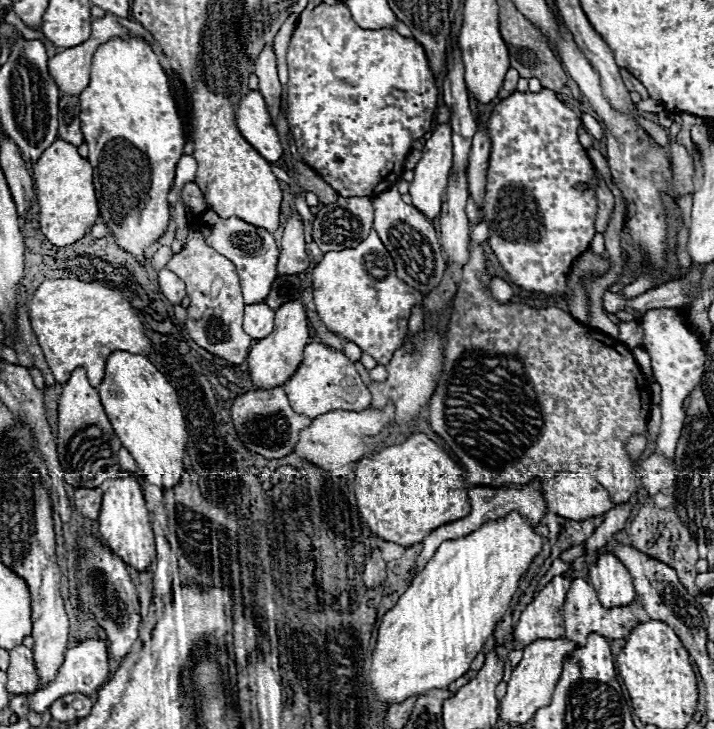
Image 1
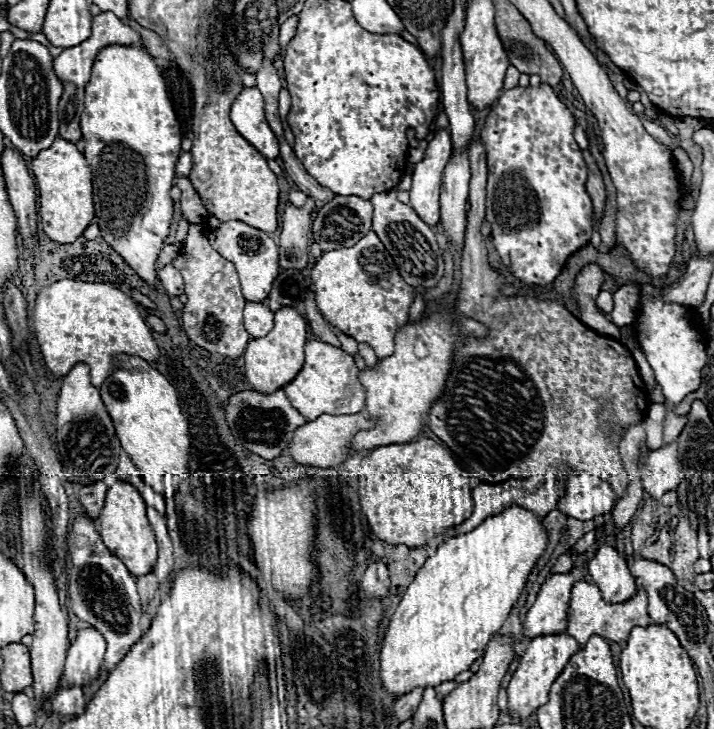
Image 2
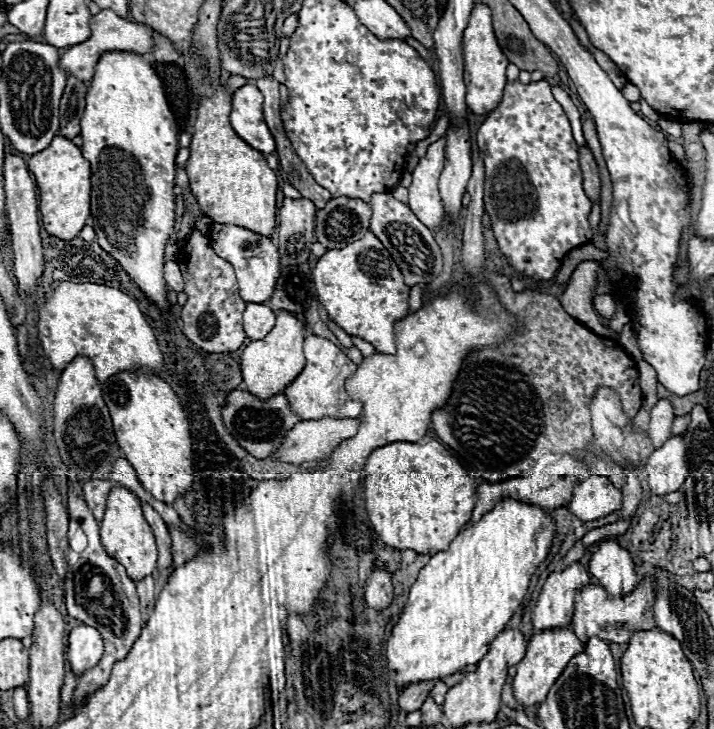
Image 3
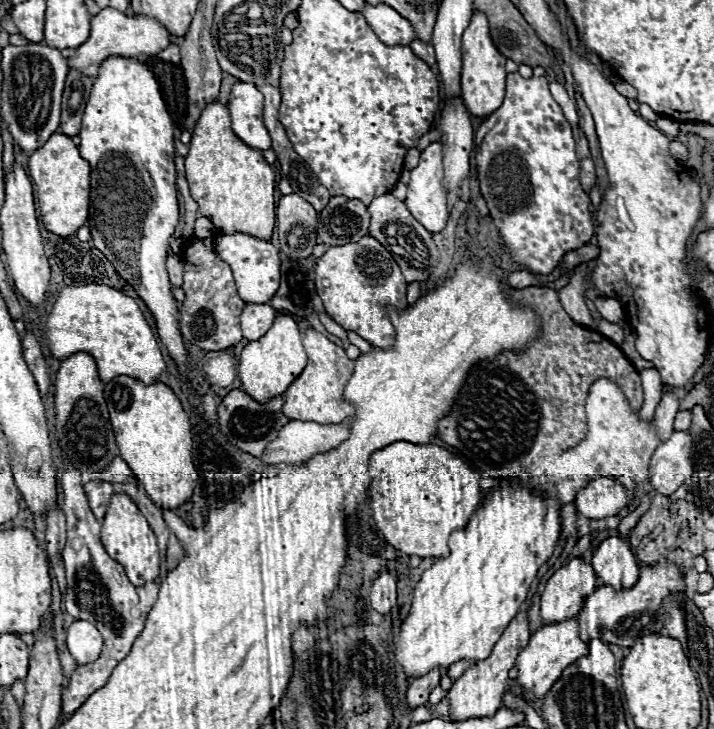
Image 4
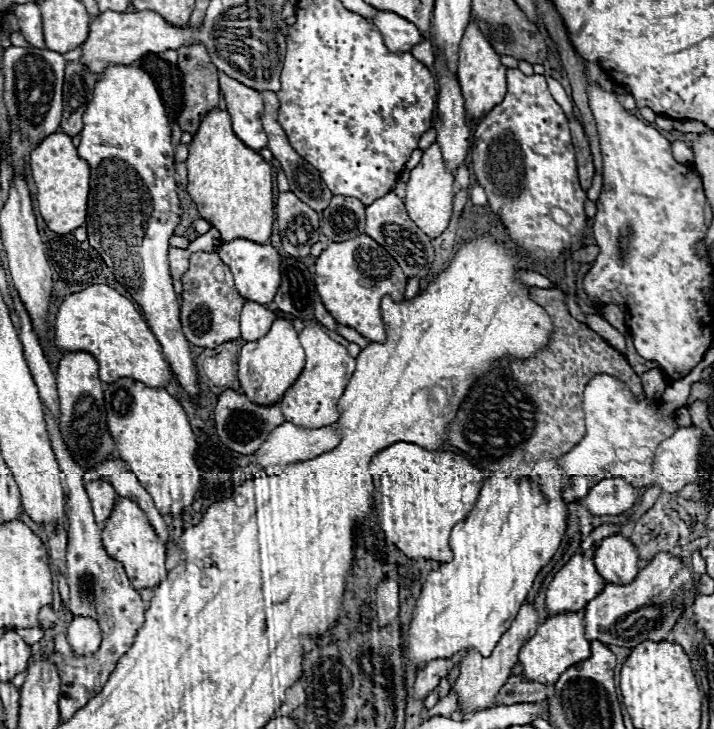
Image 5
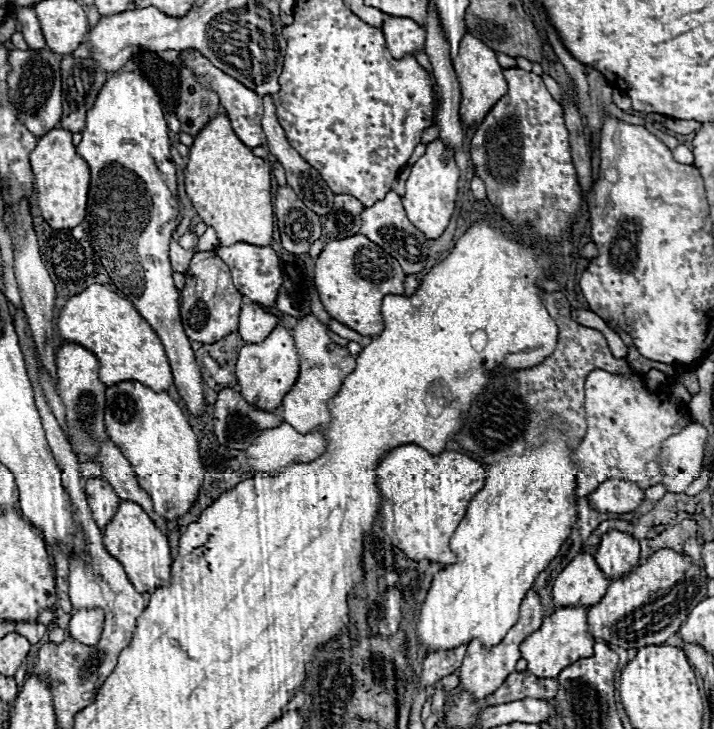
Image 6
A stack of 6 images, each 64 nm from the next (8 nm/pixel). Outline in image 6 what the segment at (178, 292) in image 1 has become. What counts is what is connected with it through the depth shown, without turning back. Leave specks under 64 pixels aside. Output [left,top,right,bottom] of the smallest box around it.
[170,240,192,272]

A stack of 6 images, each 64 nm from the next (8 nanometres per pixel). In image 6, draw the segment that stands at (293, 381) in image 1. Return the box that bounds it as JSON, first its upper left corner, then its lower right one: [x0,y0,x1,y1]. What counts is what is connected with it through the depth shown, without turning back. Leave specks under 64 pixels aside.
[280,314,356,432]

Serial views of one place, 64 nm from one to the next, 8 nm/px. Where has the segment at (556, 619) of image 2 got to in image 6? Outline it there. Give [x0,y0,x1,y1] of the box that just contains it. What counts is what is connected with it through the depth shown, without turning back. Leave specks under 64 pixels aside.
[552,554,610,606]

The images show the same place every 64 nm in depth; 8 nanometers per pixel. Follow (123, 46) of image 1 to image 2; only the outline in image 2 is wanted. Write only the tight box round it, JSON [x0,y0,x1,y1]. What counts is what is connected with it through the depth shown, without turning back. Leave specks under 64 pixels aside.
[80,44,182,286]

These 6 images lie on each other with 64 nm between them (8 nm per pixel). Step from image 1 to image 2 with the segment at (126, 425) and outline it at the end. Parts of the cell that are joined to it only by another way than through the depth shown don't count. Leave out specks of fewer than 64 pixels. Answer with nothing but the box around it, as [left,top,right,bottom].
[100,354,190,498]

